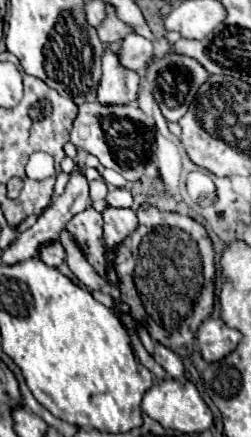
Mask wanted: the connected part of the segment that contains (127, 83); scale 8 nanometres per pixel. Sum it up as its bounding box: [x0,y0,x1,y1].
[98,49,140,105]

